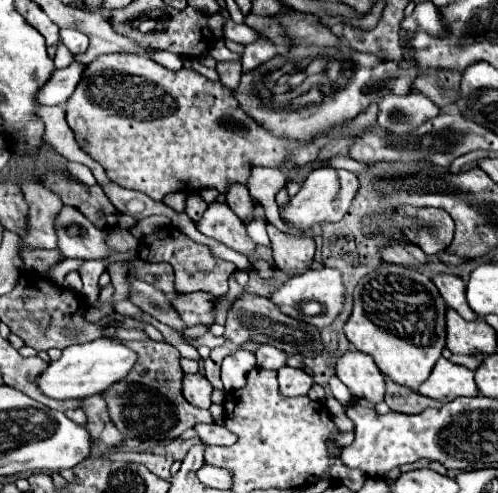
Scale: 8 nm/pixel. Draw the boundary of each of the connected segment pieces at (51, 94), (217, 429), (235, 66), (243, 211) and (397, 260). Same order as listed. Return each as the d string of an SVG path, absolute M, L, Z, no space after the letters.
M73 62L63 70L55 70L51 78L45 82L45 86L37 92L35 102L41 106L55 106L55 104L67 102L67 98L75 90L75 84L79 84L81 72L83 72L83 66L77 62Z
M197 424L195 432L205 444L213 444L213 446L231 446L237 442L237 436L233 432L217 424Z
M217 62L215 70L219 72L219 80L223 82L223 86L227 86L227 88L239 86L239 80L243 74L239 62Z
M231 182L231 184L227 186L225 196L227 196L227 206L229 206L241 220L251 218L255 204L253 204L253 200L251 200L251 196L249 196L249 192L247 192L247 188L245 188L243 184Z
M389 244L381 252L381 258L389 264L401 264L401 266L407 266L407 268L427 264L427 254L415 244Z

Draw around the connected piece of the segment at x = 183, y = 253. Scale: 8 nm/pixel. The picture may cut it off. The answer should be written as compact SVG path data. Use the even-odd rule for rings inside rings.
M167 228L167 230L155 232L153 236L145 236L139 242L139 256L141 256L141 260L147 260L147 262L161 262L161 260L169 262L175 270L175 290L179 294L205 290L205 292L211 292L213 296L225 296L227 280L233 274L233 270L237 270L235 264L215 258L205 244L193 242L177 228Z

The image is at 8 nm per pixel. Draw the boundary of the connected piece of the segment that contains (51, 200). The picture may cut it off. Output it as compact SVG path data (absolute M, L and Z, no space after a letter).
M23 172L21 174L21 190L25 194L25 200L29 202L29 234L21 240L29 248L57 248L57 230L55 230L55 218L63 208L63 202L59 196L55 196L51 190L43 188L39 180Z

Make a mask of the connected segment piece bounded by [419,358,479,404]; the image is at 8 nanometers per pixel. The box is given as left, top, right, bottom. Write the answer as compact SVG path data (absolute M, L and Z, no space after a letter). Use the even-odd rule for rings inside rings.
M439 358L427 384L423 384L423 388L419 392L423 396L435 398L443 404L451 402L459 396L477 396L479 394L477 384L473 380L473 372L463 366L455 366L445 358Z

